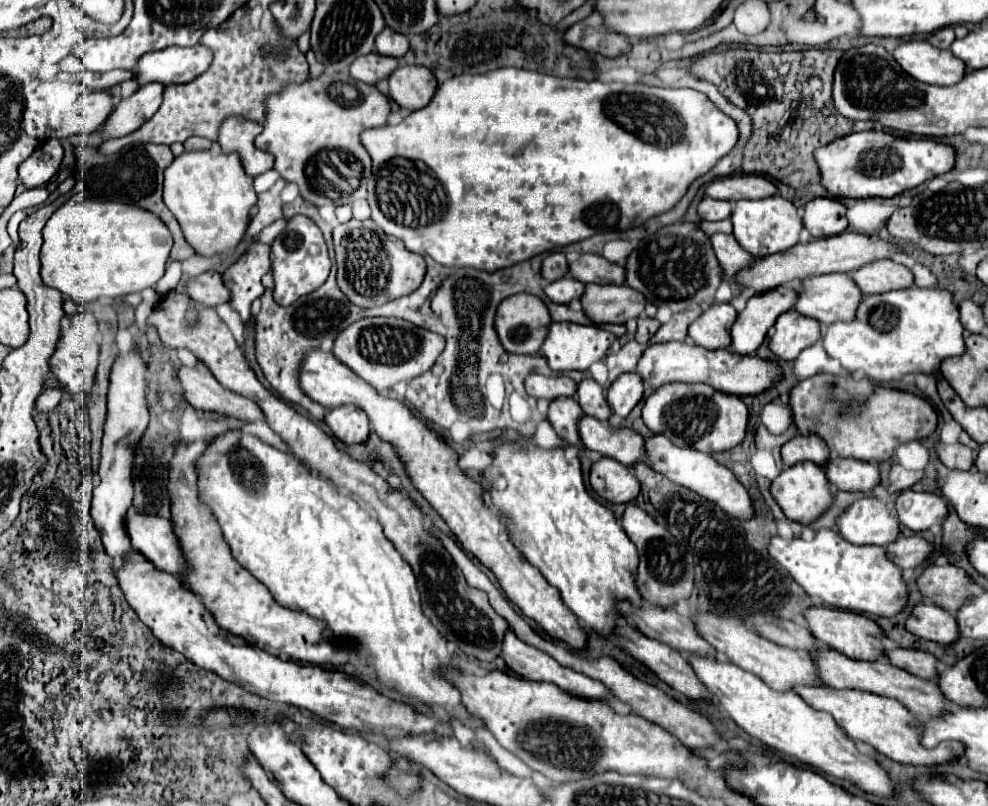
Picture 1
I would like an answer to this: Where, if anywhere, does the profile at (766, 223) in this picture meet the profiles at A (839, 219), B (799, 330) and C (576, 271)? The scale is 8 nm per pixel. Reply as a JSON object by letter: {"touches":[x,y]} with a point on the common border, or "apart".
{"A":{"touches":[802,220]},"B":"apart","C":"apart"}

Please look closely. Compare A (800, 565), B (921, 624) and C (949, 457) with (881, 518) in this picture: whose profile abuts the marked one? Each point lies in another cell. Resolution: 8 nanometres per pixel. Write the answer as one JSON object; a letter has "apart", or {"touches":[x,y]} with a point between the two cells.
{"A":{"touches":[857,544]},"B":"apart","C":"apart"}

